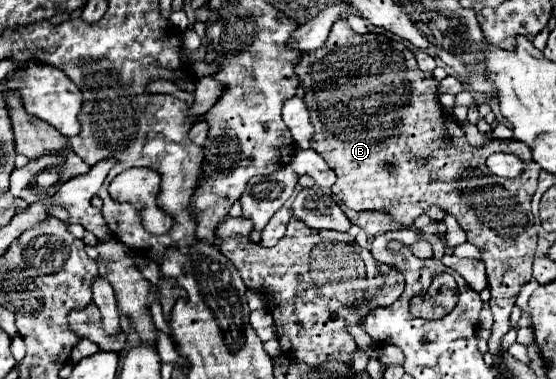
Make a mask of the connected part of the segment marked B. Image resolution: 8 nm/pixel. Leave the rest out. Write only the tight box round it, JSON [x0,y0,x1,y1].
[296,19,540,357]

